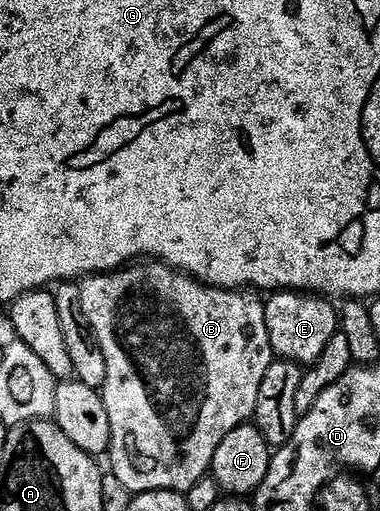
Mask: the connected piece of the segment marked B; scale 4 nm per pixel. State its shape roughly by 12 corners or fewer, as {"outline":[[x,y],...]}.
{"outline":[[163,262],[79,281],[129,493],[255,413],[264,300]]}

